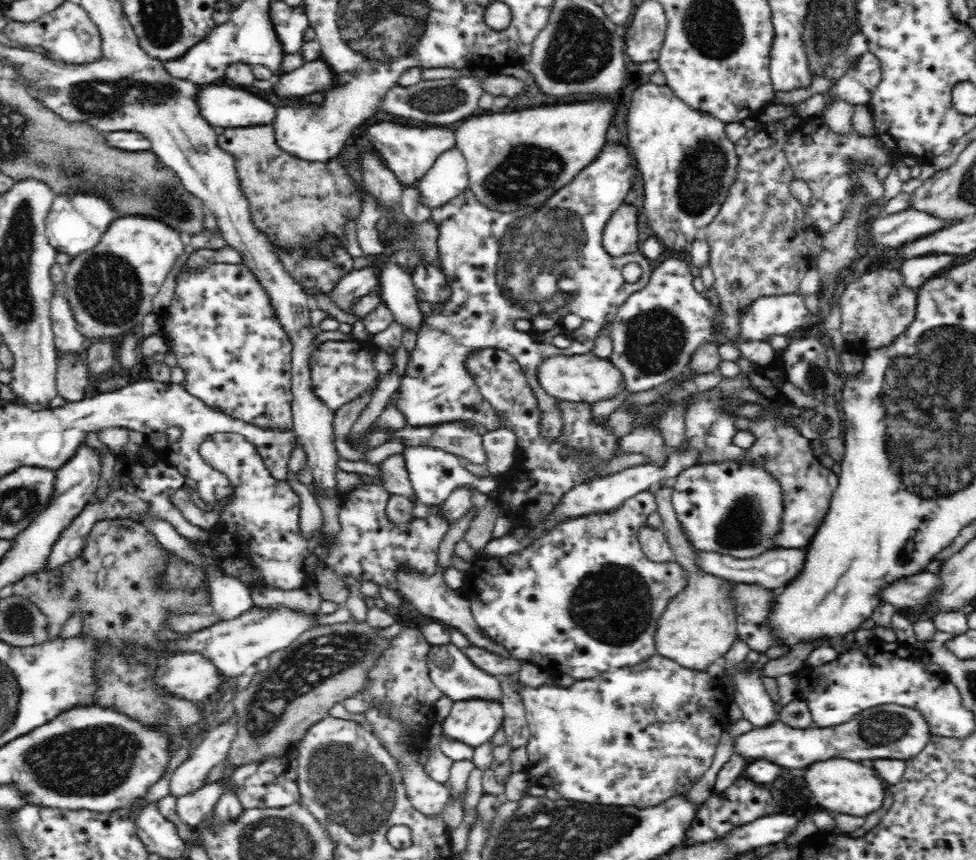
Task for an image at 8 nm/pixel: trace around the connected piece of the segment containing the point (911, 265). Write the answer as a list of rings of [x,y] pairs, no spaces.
[[[952,255],[924,256],[901,262],[898,266],[901,287],[910,292],[916,292],[928,277],[934,275],[940,267],[946,268],[952,262],[954,262]]]

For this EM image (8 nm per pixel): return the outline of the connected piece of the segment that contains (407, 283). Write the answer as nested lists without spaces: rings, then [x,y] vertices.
[[[395,263],[388,264],[380,272],[379,286],[383,304],[404,327],[418,330],[422,312],[418,307],[418,298],[411,281],[411,273],[406,272]]]

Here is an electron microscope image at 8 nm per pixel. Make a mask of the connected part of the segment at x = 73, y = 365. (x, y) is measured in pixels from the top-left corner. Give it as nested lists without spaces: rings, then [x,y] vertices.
[[[67,357],[58,361],[57,393],[69,402],[78,402],[85,397],[84,389],[88,384],[87,368],[80,362],[79,357]]]

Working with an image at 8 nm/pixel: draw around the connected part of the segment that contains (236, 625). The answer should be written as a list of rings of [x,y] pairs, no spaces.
[[[268,606],[252,608],[241,612],[238,616],[222,619],[218,624],[186,635],[183,640],[177,640],[178,650],[196,649],[208,655],[214,664],[227,678],[242,674],[246,668],[256,664],[258,660],[269,657],[272,653],[288,648],[295,640],[298,640],[305,632],[318,627],[320,620],[326,613],[316,609],[304,611],[304,609],[292,609],[288,606]]]

